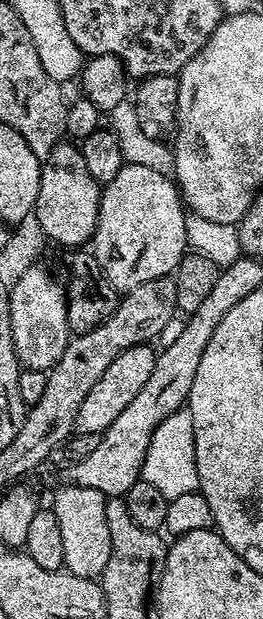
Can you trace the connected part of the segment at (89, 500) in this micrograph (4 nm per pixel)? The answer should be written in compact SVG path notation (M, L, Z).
M70 484L60 485L55 494L53 509L57 524L61 527L61 540L65 551L63 565L67 573L82 578L98 579L105 564L109 564L111 541L109 540L109 523L105 520L105 504L108 497L97 488L81 488Z

